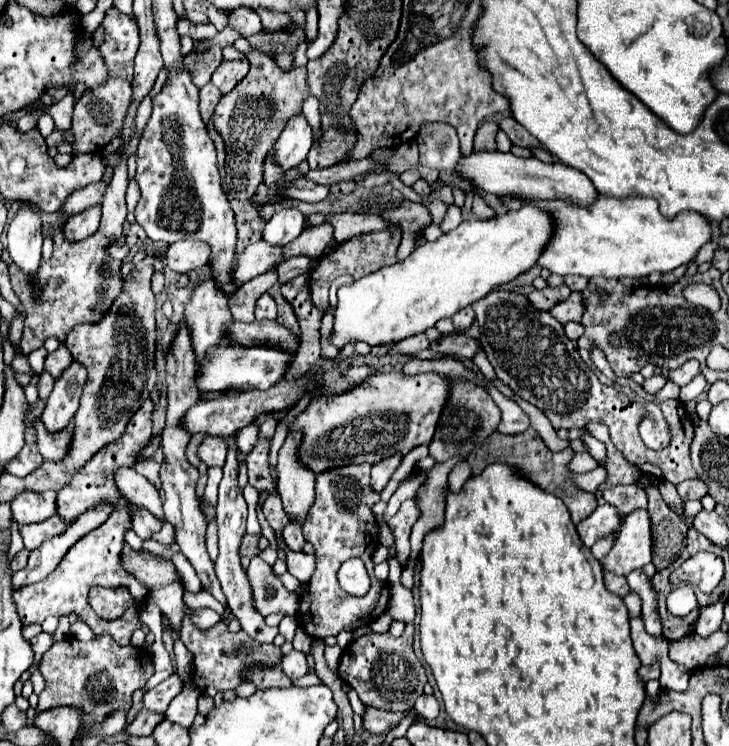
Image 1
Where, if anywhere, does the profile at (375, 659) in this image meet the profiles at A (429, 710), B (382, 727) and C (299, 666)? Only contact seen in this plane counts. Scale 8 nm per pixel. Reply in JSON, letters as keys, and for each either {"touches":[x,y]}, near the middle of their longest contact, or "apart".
{"A":{"touches":[415,699]},"B":{"touches":[386,710]},"C":"apart"}

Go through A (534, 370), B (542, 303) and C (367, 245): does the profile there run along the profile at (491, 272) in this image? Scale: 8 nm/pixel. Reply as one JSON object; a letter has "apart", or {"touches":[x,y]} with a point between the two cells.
{"A":{"touches":[484,296]},"B":"apart","C":{"touches":[375,271]}}

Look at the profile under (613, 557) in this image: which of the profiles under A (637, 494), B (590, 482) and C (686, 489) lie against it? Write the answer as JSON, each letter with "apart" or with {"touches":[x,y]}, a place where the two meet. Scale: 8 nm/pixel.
{"A":{"touches":[635,509]},"B":"apart","C":"apart"}

